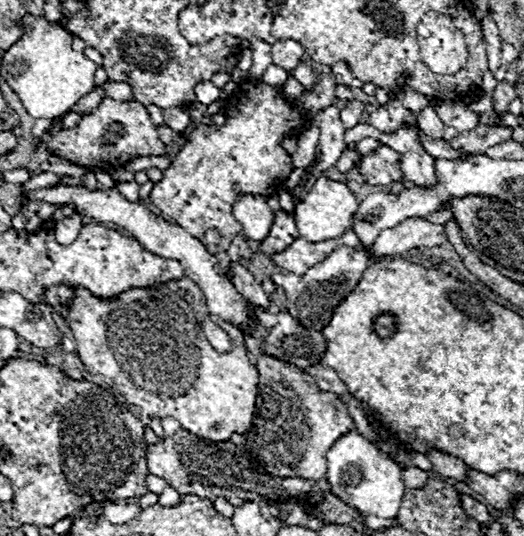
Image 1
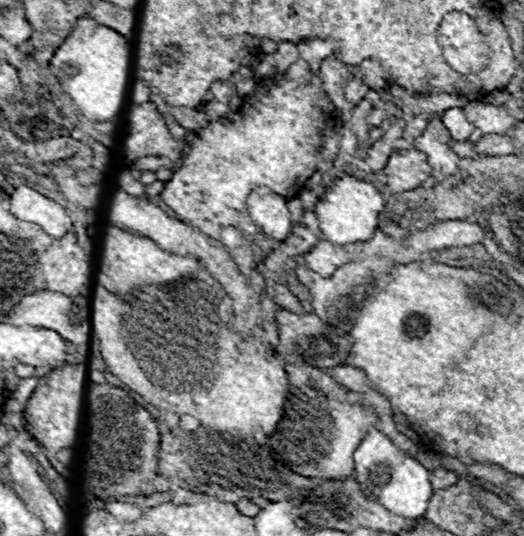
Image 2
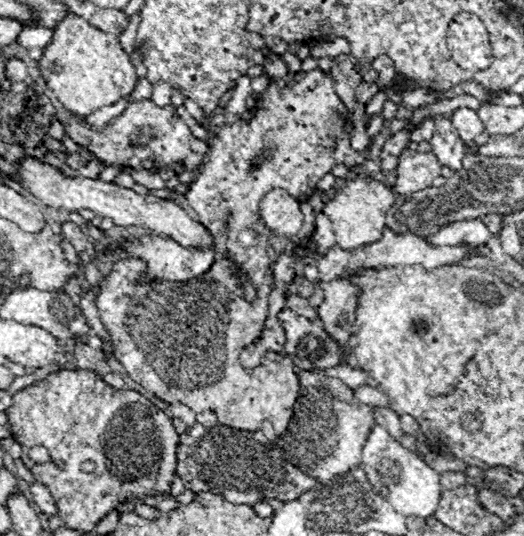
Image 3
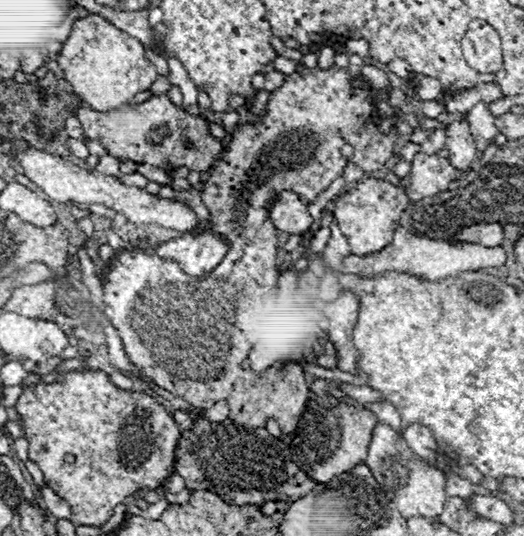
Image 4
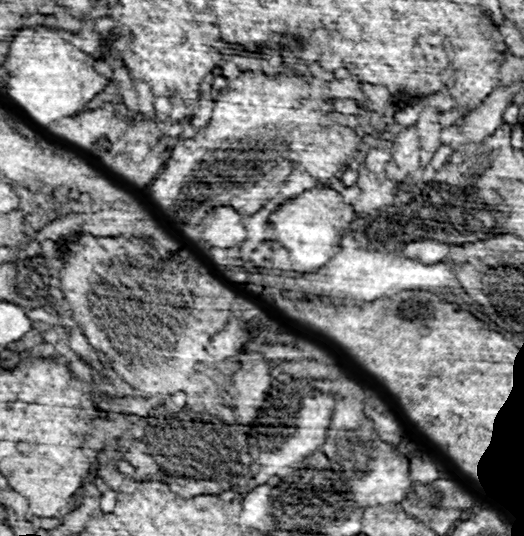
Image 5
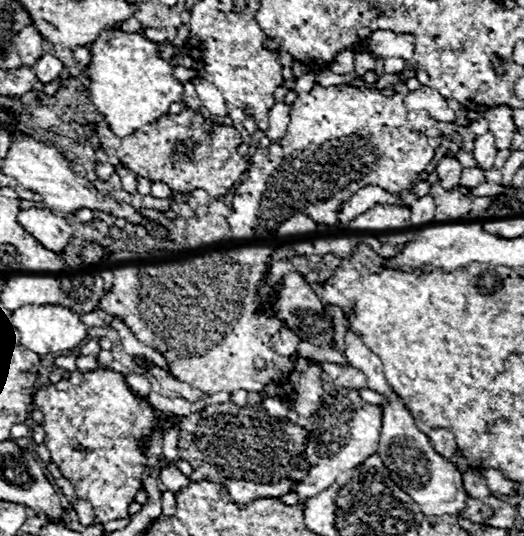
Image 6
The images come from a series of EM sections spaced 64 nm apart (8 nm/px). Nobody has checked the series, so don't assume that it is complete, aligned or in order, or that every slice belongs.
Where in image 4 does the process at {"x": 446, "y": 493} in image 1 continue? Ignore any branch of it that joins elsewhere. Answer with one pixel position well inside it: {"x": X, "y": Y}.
{"x": 457, "y": 516}

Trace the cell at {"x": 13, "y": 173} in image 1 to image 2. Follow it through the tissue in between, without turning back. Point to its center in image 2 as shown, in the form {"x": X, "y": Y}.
{"x": 89, "y": 176}

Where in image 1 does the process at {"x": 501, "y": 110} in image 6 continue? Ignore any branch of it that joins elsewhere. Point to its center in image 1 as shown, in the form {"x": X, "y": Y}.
{"x": 429, "y": 122}

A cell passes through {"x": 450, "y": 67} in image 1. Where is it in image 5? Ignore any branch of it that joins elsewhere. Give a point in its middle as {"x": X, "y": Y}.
{"x": 430, "y": 52}

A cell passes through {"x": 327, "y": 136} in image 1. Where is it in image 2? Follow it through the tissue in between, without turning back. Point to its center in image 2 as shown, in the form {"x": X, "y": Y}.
{"x": 358, "y": 122}

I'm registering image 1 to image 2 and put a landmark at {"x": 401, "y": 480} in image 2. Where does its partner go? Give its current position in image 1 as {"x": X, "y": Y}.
{"x": 374, "y": 480}

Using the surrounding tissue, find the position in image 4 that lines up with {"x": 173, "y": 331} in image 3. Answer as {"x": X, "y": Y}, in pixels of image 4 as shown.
{"x": 182, "y": 330}

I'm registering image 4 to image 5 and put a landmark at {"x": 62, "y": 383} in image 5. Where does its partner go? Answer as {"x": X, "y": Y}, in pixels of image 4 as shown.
{"x": 104, "y": 397}

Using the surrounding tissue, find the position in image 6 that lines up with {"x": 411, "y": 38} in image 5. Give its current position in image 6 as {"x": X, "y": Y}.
{"x": 480, "y": 50}

